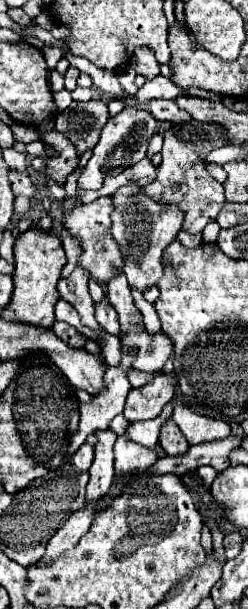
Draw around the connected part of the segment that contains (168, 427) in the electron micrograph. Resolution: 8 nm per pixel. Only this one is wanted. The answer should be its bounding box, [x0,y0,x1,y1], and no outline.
[161,419,189,455]

